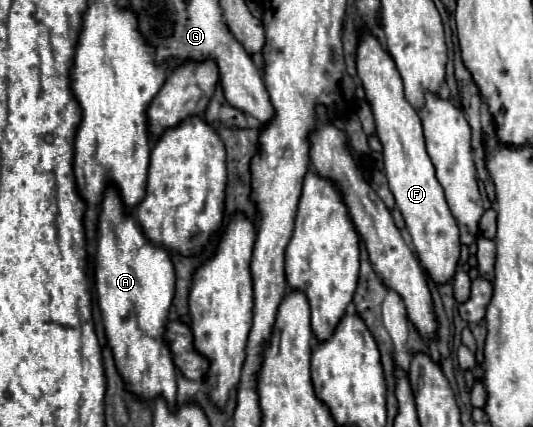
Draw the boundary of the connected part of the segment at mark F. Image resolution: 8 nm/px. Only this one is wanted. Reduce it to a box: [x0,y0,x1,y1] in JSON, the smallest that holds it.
[358,34,460,284]

